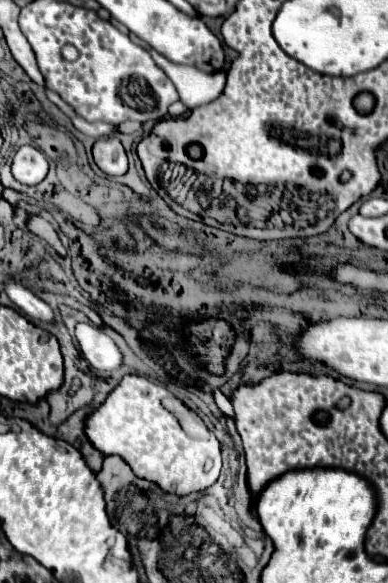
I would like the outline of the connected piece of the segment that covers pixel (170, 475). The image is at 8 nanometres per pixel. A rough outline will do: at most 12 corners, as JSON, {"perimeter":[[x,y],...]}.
{"perimeter":[[126,375],[86,437],[166,493],[204,491],[220,443],[188,437],[166,387]]}

